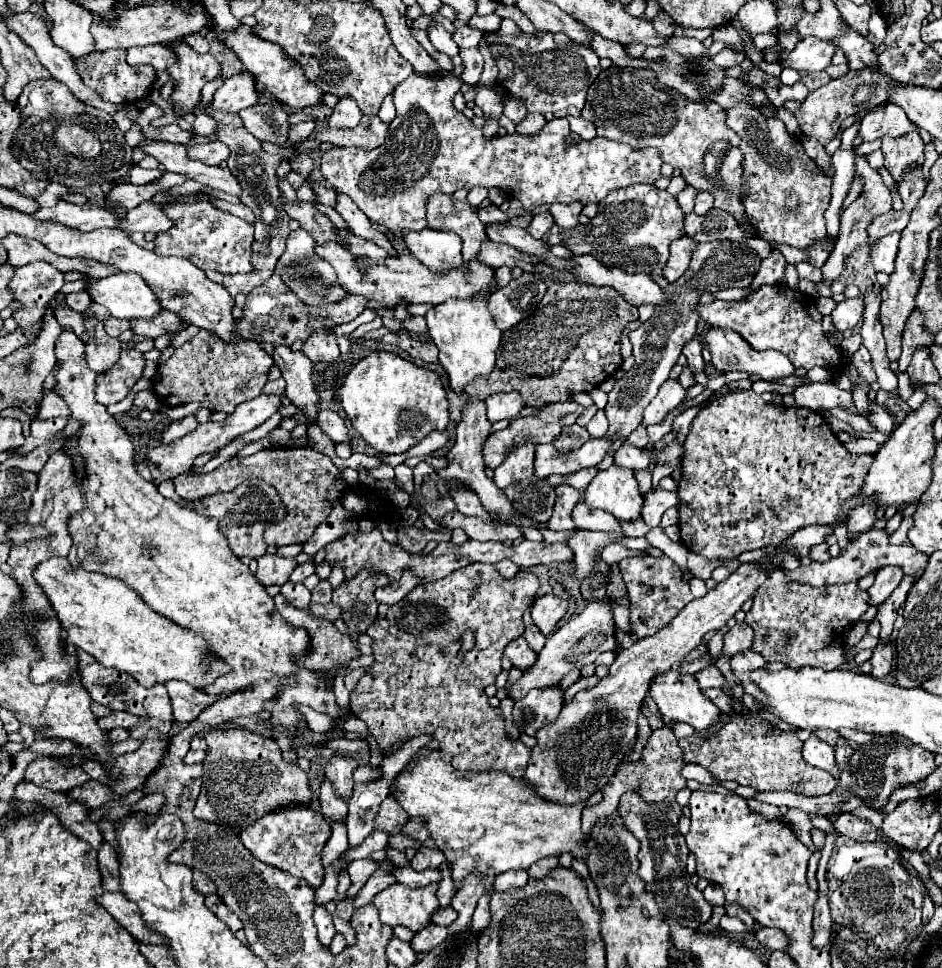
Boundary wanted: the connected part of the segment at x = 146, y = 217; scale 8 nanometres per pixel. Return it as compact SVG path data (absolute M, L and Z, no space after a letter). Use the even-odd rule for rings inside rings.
M141 202L137 208L129 210L127 218L121 220L121 228L123 232L131 234L131 232L167 232L173 226L171 218L161 210L161 204L157 202Z

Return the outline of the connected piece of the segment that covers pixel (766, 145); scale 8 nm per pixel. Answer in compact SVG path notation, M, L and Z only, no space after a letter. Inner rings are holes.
M739 104L737 108L727 110L727 126L741 138L741 152L745 156L743 160L743 180L749 184L749 192L745 196L745 210L751 220L751 224L759 230L759 236L769 242L769 244L789 244L793 248L809 248L815 246L819 240L825 240L827 230L825 230L825 210L831 200L831 180L817 172L813 168L813 160L801 152L801 144L797 144L797 138L791 136L785 128L785 124L779 118L765 120L757 110L749 108L747 104ZM789 196L797 196L797 210L791 212L785 208L785 200Z

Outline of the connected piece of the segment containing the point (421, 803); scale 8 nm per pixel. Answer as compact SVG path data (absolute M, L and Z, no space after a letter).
M437 750L425 758L411 762L401 774L397 774L395 798L411 818L419 816L425 820L431 838L447 858L455 890L461 888L465 876L469 876L473 870L477 870L479 876L485 876L487 870L493 868L497 876L507 870L529 870L531 864L547 856L571 854L573 858L581 860L589 856L587 842L591 836L581 830L581 812L587 806L585 802L577 802L571 806L547 802L533 790L533 786L525 784L523 778L517 780L505 772L483 772L481 776L469 776L469 772L453 772L449 756Z

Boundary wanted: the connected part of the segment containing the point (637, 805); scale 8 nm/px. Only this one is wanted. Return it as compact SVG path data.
M629 790L621 796L617 814L623 818L625 828L639 840L639 878L645 882L645 890L653 894L657 906L665 916L673 916L681 920L681 924L697 930L699 926L707 924L711 918L713 906L703 898L697 886L691 884L691 876L687 872L687 846L685 838L679 832L679 816L673 812L671 806L655 806L645 802L637 790Z

